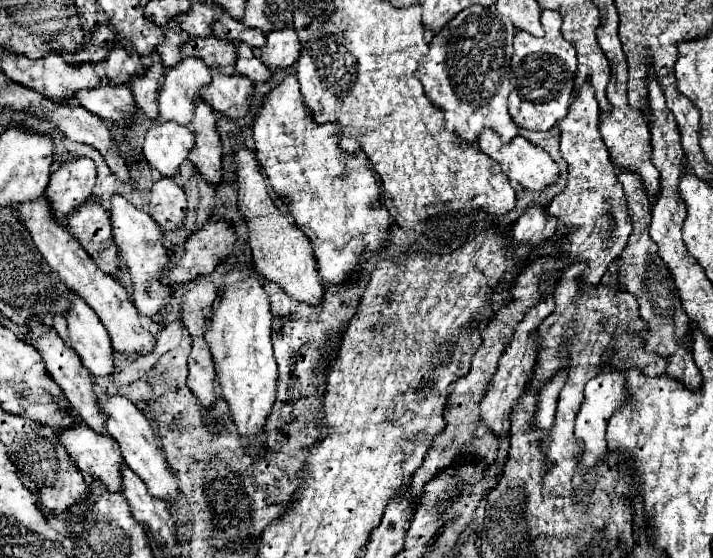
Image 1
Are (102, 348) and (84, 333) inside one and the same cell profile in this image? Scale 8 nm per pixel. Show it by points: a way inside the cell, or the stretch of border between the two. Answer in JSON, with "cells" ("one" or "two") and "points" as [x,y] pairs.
{"cells":"one","points":[[99,351]]}

